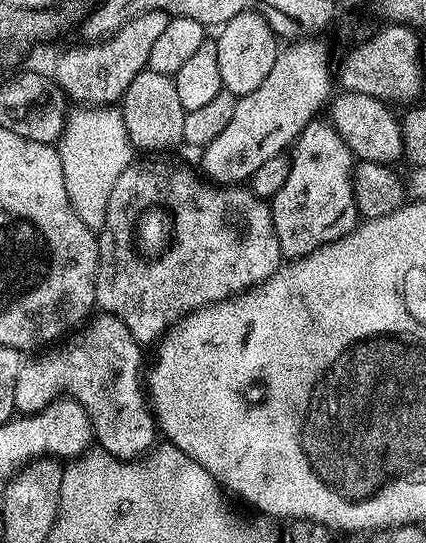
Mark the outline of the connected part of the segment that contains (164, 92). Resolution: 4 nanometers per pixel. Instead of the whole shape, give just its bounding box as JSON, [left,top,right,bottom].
[120,68,186,155]

